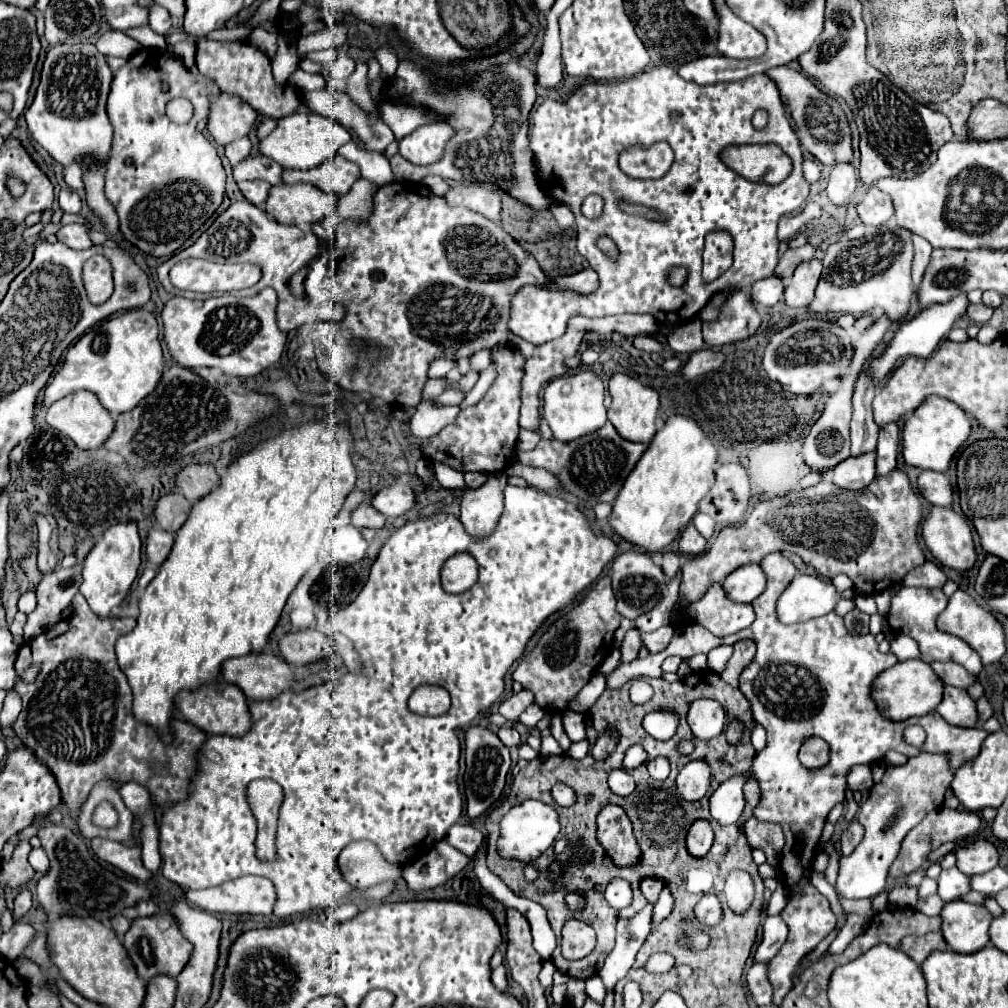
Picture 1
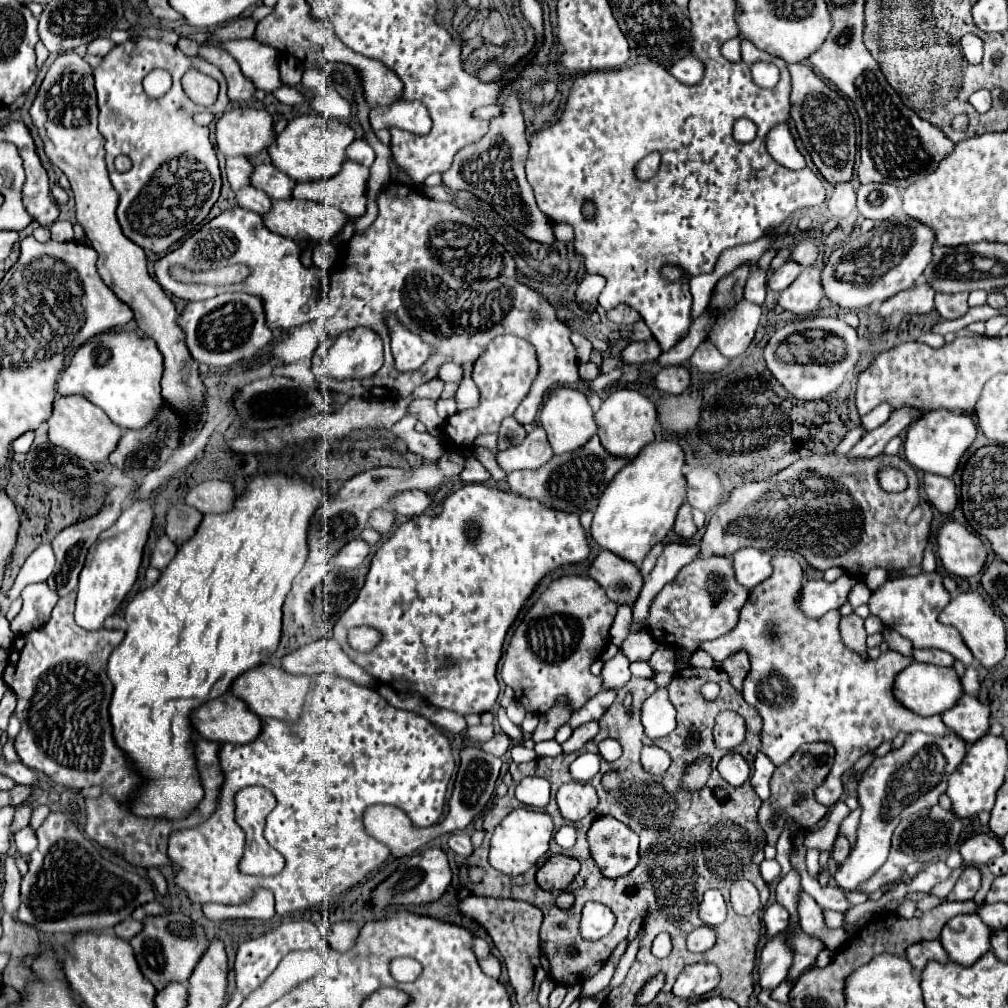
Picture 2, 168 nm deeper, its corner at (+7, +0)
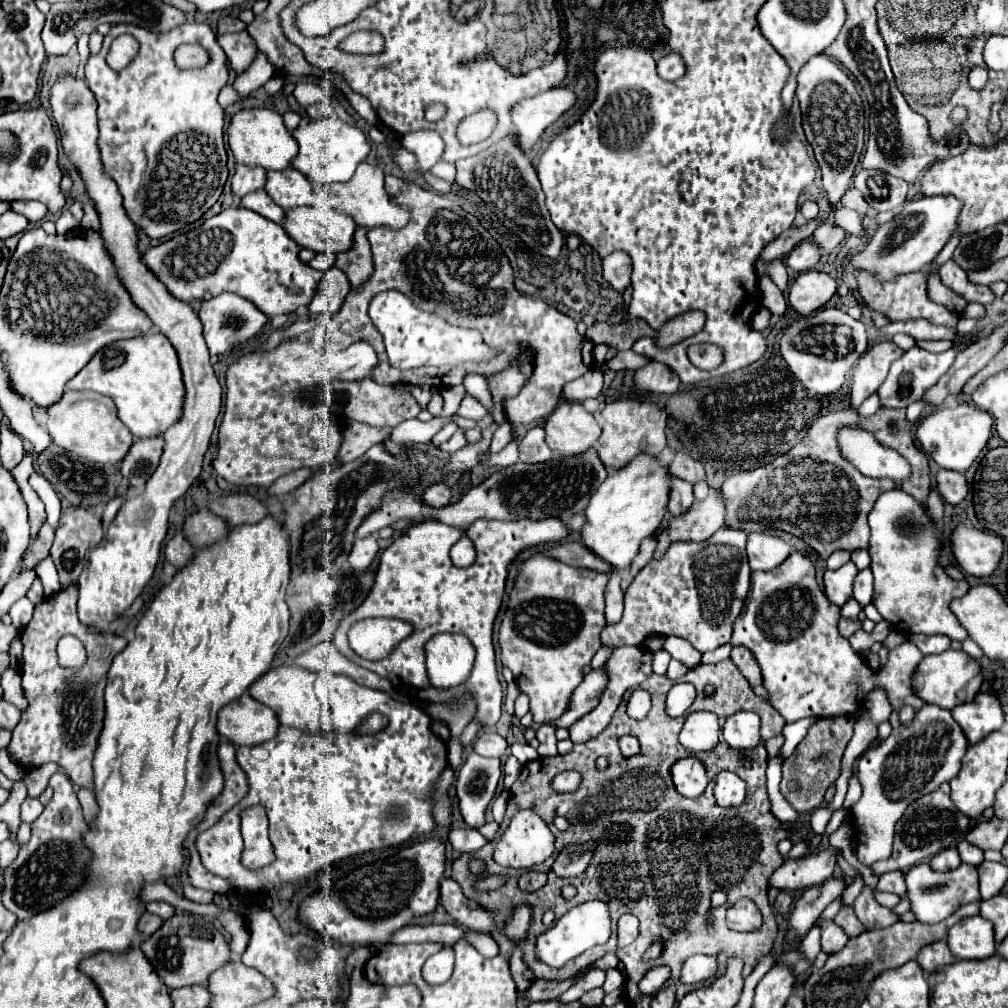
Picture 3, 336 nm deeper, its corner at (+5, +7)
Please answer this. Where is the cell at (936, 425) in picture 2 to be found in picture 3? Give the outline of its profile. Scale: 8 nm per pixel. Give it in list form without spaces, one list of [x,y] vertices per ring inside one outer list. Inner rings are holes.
[[[960,404],[956,408],[938,408],[920,420],[916,428],[916,440],[920,450],[930,456],[940,468],[966,472],[970,464],[978,458],[982,448],[986,446],[992,434],[992,418],[984,410],[968,404]]]

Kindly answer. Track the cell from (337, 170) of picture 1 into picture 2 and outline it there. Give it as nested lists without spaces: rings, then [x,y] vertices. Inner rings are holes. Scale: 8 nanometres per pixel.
[[[346,161],[342,171],[328,181],[296,183],[294,199],[316,201],[330,207],[340,207],[350,217],[362,217],[366,213],[366,189],[368,189],[370,169]]]

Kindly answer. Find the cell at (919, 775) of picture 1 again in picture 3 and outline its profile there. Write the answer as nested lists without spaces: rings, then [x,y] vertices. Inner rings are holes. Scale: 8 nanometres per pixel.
[[[924,704],[908,726],[892,730],[884,742],[870,746],[858,758],[856,770],[862,784],[862,798],[850,808],[850,814],[856,838],[856,856],[864,866],[890,858],[894,826],[902,818],[904,810],[924,794],[938,790],[942,782],[952,780],[960,772],[966,748],[968,740],[950,716],[950,710],[936,704]]]

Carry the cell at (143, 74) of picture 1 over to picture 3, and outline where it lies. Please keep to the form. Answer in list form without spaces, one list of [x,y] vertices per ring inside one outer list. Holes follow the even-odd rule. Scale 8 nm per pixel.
[[[186,22],[168,34],[156,34],[134,24],[114,24],[110,34],[104,38],[102,50],[90,56],[86,62],[86,82],[98,100],[98,146],[102,152],[104,170],[116,180],[128,218],[150,238],[164,238],[196,222],[218,200],[228,178],[224,150],[224,110],[216,102],[220,90],[228,82],[228,66],[226,54],[218,46],[214,30],[208,24]],[[120,34],[132,34],[140,44],[140,52],[124,70],[114,72],[104,58],[112,40]],[[186,42],[194,42],[206,48],[210,62],[204,68],[180,70],[176,66],[174,50]]]

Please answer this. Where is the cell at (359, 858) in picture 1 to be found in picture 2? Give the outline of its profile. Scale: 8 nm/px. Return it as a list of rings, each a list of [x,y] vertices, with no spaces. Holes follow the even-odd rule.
[[[350,921],[332,924],[327,939],[334,950],[346,952],[355,945],[359,934],[358,926]]]

